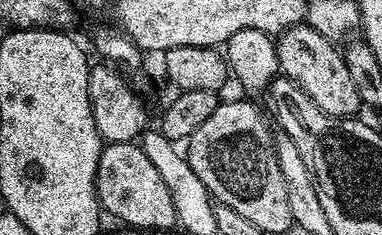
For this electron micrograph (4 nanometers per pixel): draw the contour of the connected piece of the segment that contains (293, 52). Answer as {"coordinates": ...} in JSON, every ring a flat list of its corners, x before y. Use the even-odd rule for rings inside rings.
{"coordinates":[[300,23,278,34,277,59,280,74,297,83,301,91,305,91,305,95,309,95,309,99,313,99,313,103,321,107,321,111,334,117,355,117,358,114,361,102,357,87,353,87,349,67,345,67,342,52,332,42,311,29,310,25]]}

